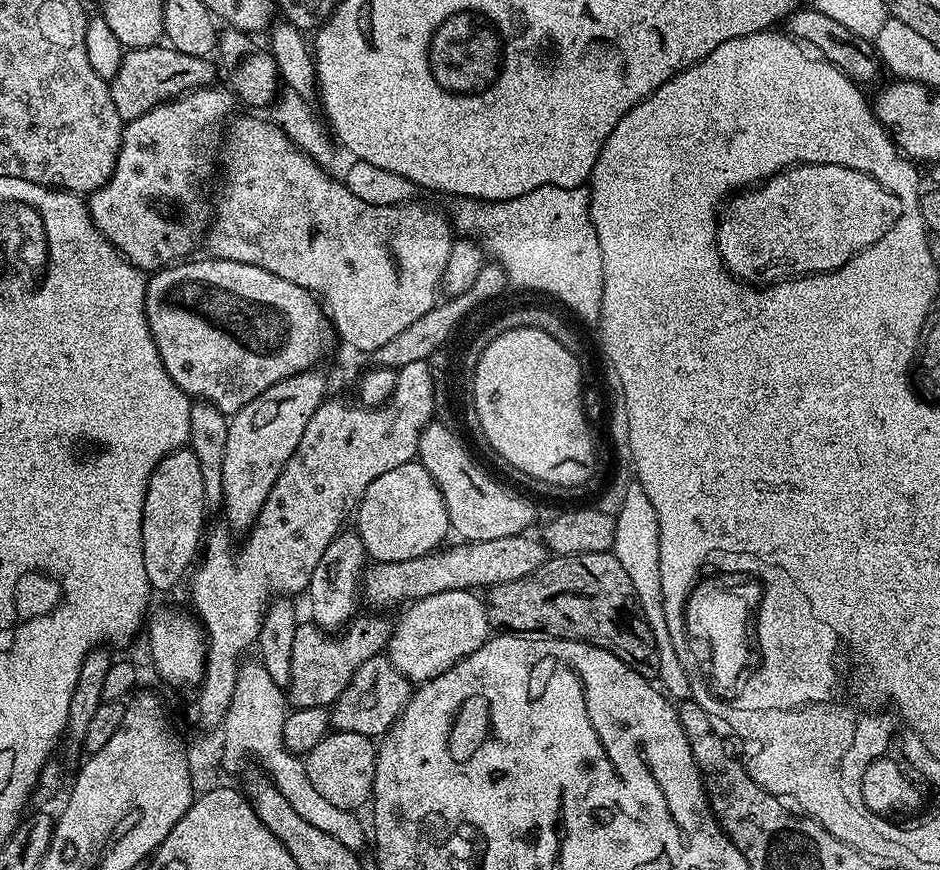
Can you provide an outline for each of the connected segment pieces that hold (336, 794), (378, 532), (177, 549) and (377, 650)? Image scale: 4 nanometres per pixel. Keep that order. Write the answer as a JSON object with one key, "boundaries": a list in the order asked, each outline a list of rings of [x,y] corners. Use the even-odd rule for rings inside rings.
{"boundaries":[[[[329,731],[303,757],[306,778],[310,778],[310,786],[330,802],[330,806],[338,806],[338,810],[356,812],[372,799],[374,774],[376,773],[376,749],[373,737],[354,734],[353,732]]],[[[418,462],[394,466],[394,470],[378,474],[378,478],[366,486],[364,497],[355,509],[354,520],[355,516],[354,528],[362,538],[365,553],[382,564],[402,562],[435,552],[445,543],[444,535],[450,532],[446,502],[434,478],[430,478]]],[[[178,448],[156,463],[142,506],[142,554],[148,587],[153,593],[168,592],[184,575],[184,579],[189,575],[202,548],[204,518],[201,467],[192,449]]],[[[357,615],[339,633],[340,640],[331,640],[329,633],[311,622],[297,623],[294,630],[294,651],[290,653],[290,682],[286,689],[287,699],[293,709],[328,708],[346,690],[360,666],[370,658],[381,655],[392,637],[393,625],[387,615]]]]}

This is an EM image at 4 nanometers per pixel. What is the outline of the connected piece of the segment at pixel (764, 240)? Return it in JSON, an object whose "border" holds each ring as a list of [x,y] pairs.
{"border":[[[799,164],[776,173],[757,186],[741,190],[723,205],[716,226],[716,249],[738,280],[766,286],[777,280],[841,268],[862,249],[876,244],[896,224],[903,202],[866,173],[841,164]]]}

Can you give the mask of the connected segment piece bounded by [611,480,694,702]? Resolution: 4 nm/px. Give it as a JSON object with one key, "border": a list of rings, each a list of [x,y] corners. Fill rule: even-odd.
{"border":[[[635,480],[630,482],[623,495],[619,497],[618,503],[620,503],[620,509],[614,512],[616,529],[614,530],[611,553],[618,558],[618,562],[622,562],[622,570],[626,570],[626,575],[630,577],[630,586],[634,586],[636,601],[640,603],[640,612],[646,618],[646,622],[654,634],[654,642],[658,646],[658,658],[660,659],[658,666],[659,687],[673,701],[683,702],[691,697],[694,680],[687,667],[682,663],[682,657],[676,651],[674,642],[670,642],[670,630],[666,626],[666,610],[662,602],[662,574],[658,570],[658,514],[651,504],[650,498],[646,498],[646,490],[642,490],[640,484]]]}

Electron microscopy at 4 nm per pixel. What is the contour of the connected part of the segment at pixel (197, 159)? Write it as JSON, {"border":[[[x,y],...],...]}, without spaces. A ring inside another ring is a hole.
{"border":[[[216,87],[195,88],[194,91],[188,92],[185,96],[177,96],[175,100],[167,100],[164,104],[158,105],[157,108],[151,108],[146,114],[142,114],[142,118],[134,118],[133,120],[127,121],[124,125],[122,142],[120,143],[118,158],[112,171],[112,177],[97,192],[93,192],[87,197],[88,213],[94,222],[94,226],[134,267],[139,268],[145,274],[151,274],[161,268],[169,267],[177,262],[183,261],[185,258],[191,257],[195,253],[192,251],[199,244],[201,247],[202,241],[205,239],[206,225],[209,223],[209,220],[207,214],[204,213],[204,188],[200,183],[203,182],[204,175],[208,172],[208,155],[216,147],[218,147],[217,149],[221,147],[222,137],[225,135],[226,125],[229,123],[228,115],[232,112],[232,104],[234,105],[233,93],[227,87]]]}

